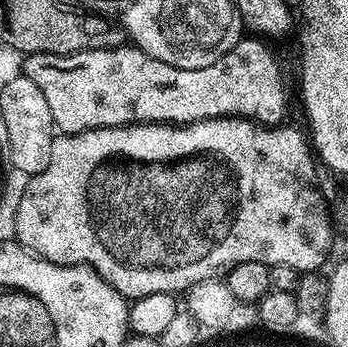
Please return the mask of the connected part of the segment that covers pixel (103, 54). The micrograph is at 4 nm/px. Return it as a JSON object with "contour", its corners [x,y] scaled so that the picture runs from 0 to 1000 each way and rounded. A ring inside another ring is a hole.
{"contour":[[[701,104],[690,112],[667,144],[649,150],[632,170],[618,173],[598,196],[575,196],[566,205],[537,205],[526,196],[500,196],[489,184],[471,184],[463,173],[437,170],[420,150],[394,141],[388,130],[365,127],[333,135],[325,144],[267,144],[241,141],[213,147],[207,156],[86,156],[66,170],[66,222],[98,231],[109,242],[109,256],[121,262],[121,277],[132,277],[132,300],[144,311],[152,366],[172,386],[221,386],[250,375],[282,375],[287,369],[316,369],[319,363],[385,363],[394,357],[543,357],[549,352],[578,352],[583,340],[684,340],[710,343],[764,366],[790,366],[813,354],[828,329],[828,236],[816,228],[816,202],[805,193],[805,179],[793,170],[793,156],[767,133],[767,118],[736,104]]]}

